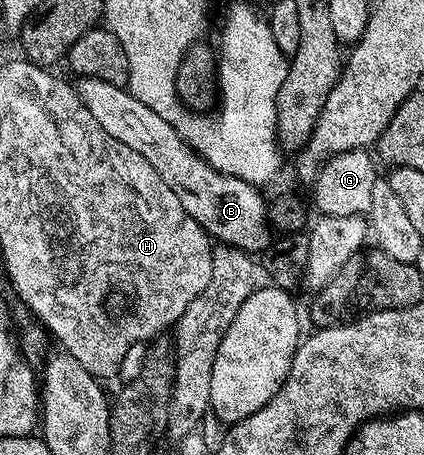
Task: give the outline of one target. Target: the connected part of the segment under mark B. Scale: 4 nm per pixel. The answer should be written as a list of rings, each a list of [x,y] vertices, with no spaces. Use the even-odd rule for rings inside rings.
[[[79,78],[77,82],[80,101],[84,101],[88,113],[96,117],[96,125],[100,125],[108,137],[120,141],[120,145],[128,145],[128,149],[140,153],[140,157],[160,173],[160,181],[176,193],[180,205],[188,209],[188,217],[195,219],[207,235],[219,244],[247,253],[261,253],[270,246],[272,228],[268,222],[268,203],[265,198],[262,200],[263,192],[254,184],[212,169],[212,165],[204,162],[202,156],[178,136],[176,129],[160,117],[160,113],[152,113],[148,105],[136,101],[126,87],[108,85],[108,81],[99,79]]]

